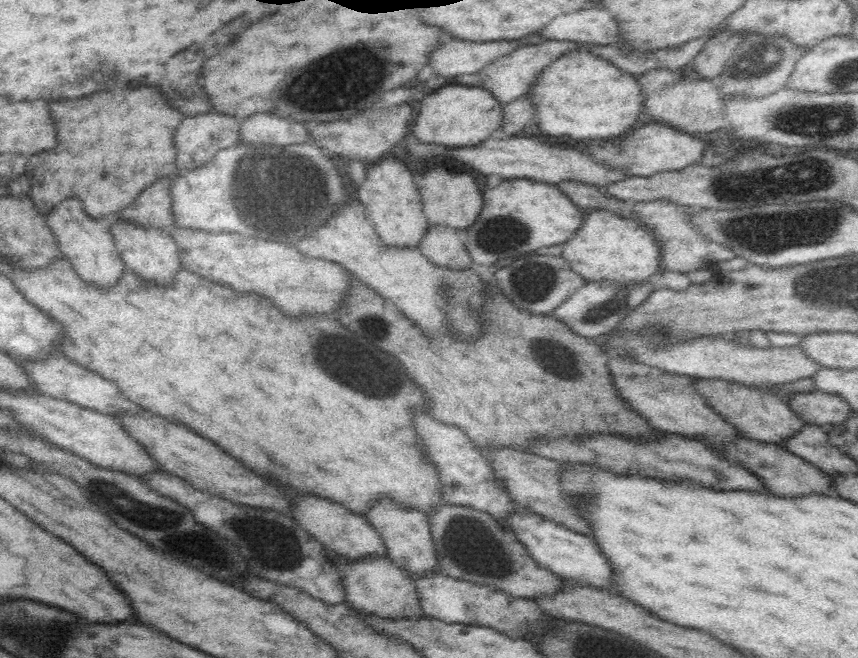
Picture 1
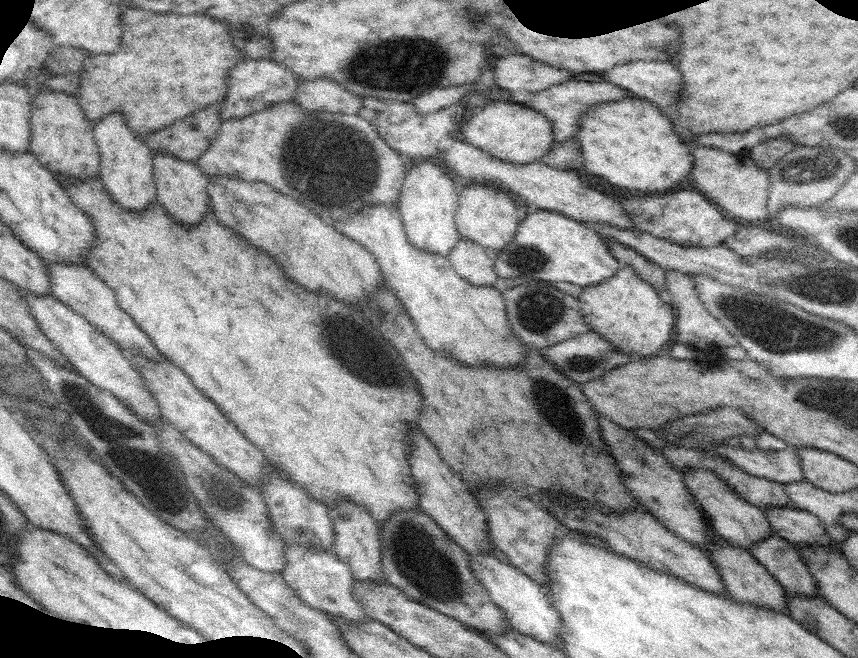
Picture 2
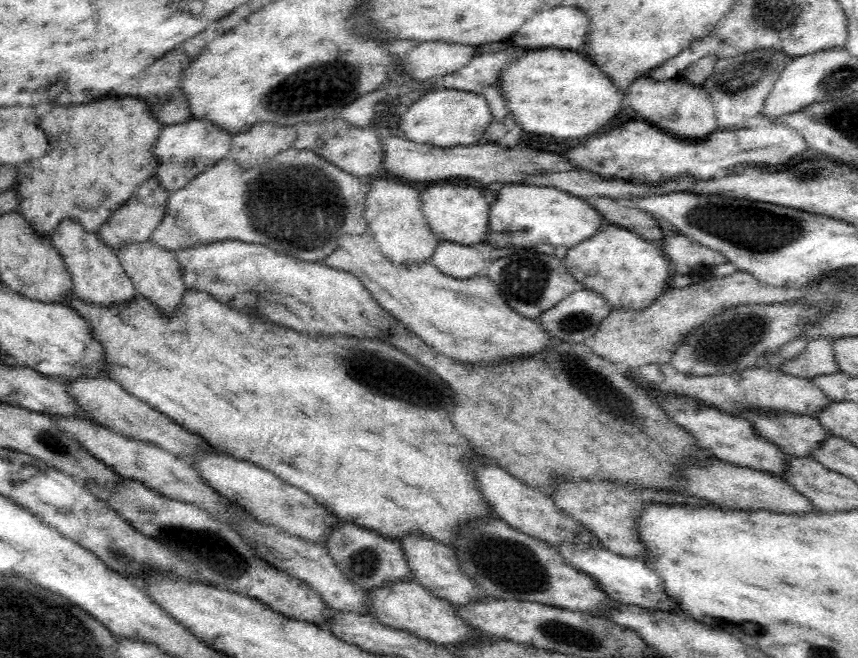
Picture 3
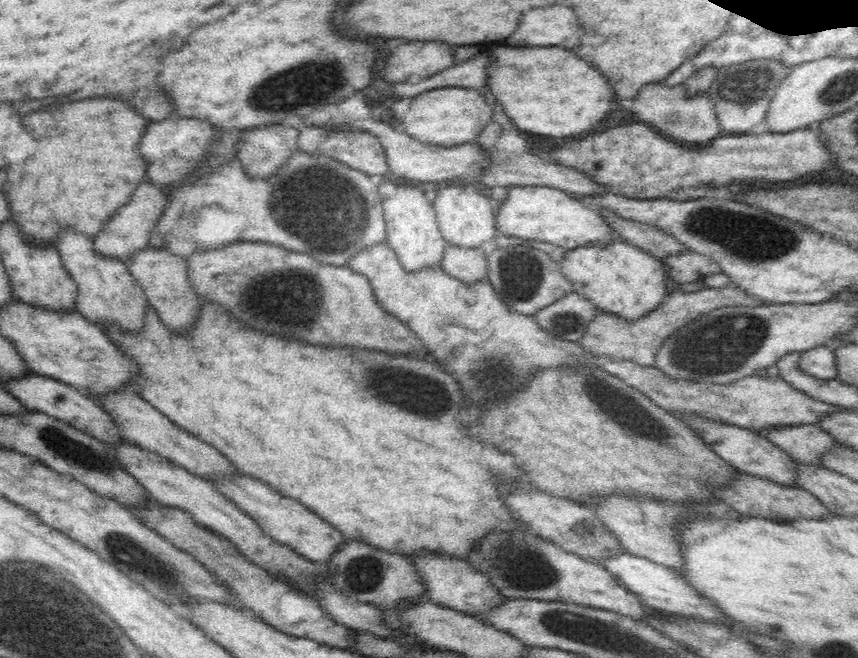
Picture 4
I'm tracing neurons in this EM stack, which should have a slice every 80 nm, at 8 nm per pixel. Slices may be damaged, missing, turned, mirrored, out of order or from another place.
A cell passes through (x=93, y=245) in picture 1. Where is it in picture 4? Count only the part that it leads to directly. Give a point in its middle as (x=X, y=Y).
(x=107, y=292)

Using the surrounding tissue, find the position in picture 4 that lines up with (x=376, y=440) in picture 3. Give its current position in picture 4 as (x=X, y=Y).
(x=365, y=448)

